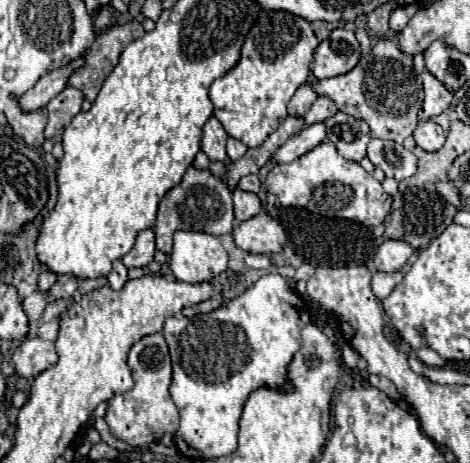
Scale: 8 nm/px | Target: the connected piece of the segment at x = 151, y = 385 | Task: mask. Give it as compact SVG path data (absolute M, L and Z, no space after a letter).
M161 333L139 339L129 353L129 367L133 373L135 387L123 395L115 395L109 401L105 421L115 439L129 445L149 445L159 441L165 433L175 435L179 429L179 411L169 395L171 385L171 359L169 349Z

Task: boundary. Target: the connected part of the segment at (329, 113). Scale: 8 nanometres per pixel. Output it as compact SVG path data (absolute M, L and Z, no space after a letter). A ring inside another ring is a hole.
M317 97L311 111L307 111L307 115L305 115L305 123L313 125L313 123L319 123L319 121L325 121L325 119L333 117L335 113L337 113L337 107L335 107L335 103L331 103L331 99Z

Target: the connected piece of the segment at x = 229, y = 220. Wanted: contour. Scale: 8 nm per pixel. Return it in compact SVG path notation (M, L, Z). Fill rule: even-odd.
M189 167L181 183L175 185L159 203L155 223L155 243L163 253L171 253L175 231L203 231L211 235L227 235L233 231L233 193L225 183L225 177L215 177L209 169Z

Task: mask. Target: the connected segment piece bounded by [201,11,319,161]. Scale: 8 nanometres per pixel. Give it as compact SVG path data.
M261 11L259 13L259 17L251 25L249 33L245 35L245 41L241 47L241 57L239 57L237 65L231 71L227 71L223 77L215 79L211 85L209 97L215 105L215 117L223 123L221 125L215 117L211 117L203 125L201 149L207 153L207 157L211 161L227 161L225 143L227 143L229 135L243 141L247 147L263 145L267 135L271 135L271 131L275 131L275 127L279 127L279 123L283 123L283 119L287 117L287 103L293 97L293 93L307 81L309 67L313 63L313 53L315 53L317 45L319 45L319 41L311 29L311 23L305 21L303 17L297 17L287 11Z

